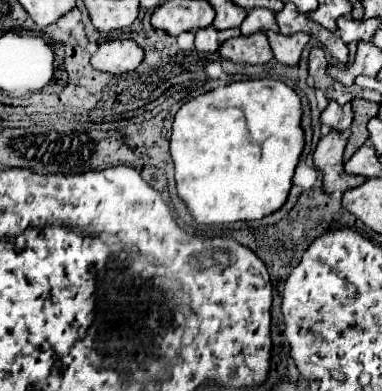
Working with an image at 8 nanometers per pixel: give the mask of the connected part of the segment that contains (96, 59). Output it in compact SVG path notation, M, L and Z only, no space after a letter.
M117 38L101 42L97 52L91 56L91 66L107 74L123 74L135 70L143 60L143 48L129 38Z

